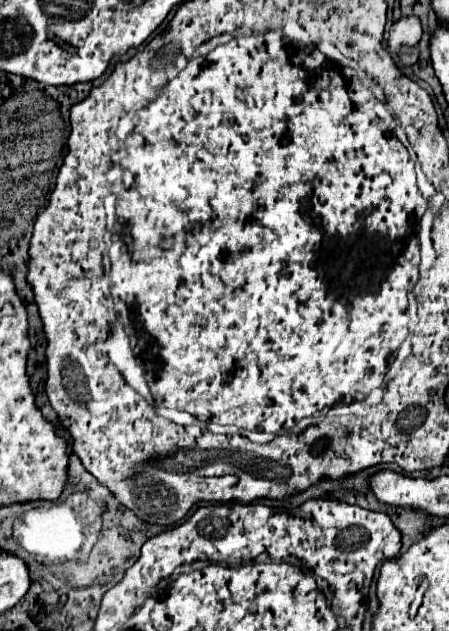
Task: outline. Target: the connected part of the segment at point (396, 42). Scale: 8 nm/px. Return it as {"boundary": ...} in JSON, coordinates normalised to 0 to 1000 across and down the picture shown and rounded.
{"boundary":[[[904,25],[873,38],[860,67],[869,79],[886,79],[895,73],[927,73],[935,57],[940,57],[935,32],[927,25]]]}

